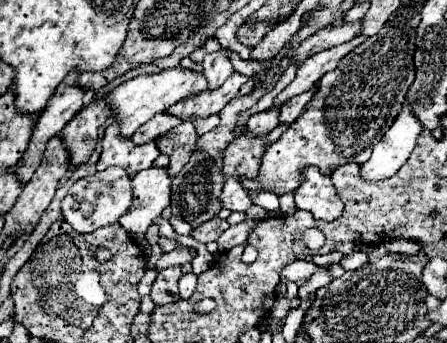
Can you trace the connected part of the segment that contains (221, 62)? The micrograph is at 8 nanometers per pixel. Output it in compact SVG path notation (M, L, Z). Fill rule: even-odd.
M216 51L216 53L208 53L204 57L204 71L202 75L208 79L208 91L218 89L230 75L232 75L232 63L226 55L226 51Z

